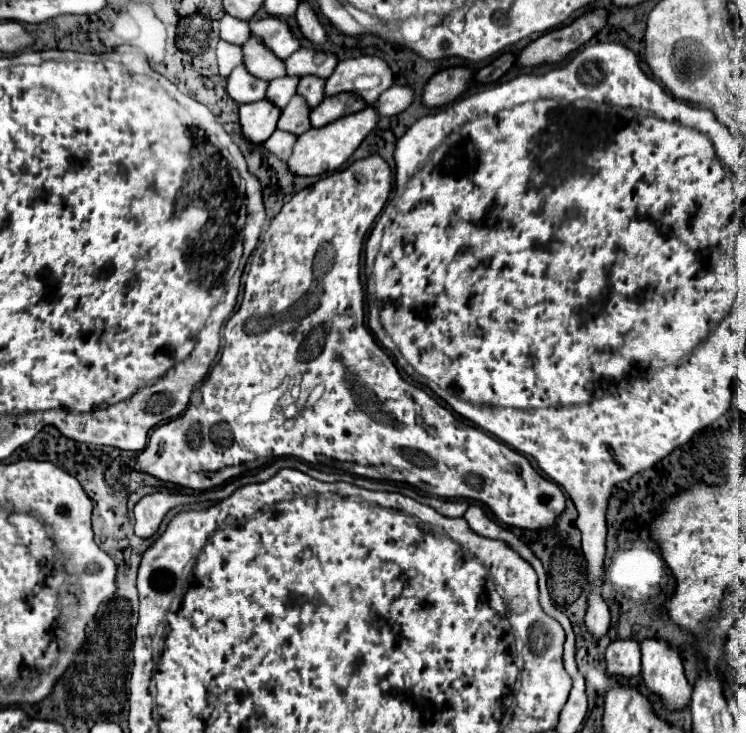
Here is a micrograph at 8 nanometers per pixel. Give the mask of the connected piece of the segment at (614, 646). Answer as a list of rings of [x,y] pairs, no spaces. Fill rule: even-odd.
[[[614,641],[606,649],[606,673],[608,677],[620,675],[626,679],[634,679],[640,675],[640,645],[636,641]]]

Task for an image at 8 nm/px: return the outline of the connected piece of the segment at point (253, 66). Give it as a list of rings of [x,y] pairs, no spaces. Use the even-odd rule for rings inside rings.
[[[248,39],[244,43],[242,51],[244,51],[244,67],[254,77],[270,83],[272,79],[286,75],[284,61],[278,61],[278,57],[272,57],[272,53],[268,53],[268,49],[264,49],[264,45],[260,45],[260,41]]]

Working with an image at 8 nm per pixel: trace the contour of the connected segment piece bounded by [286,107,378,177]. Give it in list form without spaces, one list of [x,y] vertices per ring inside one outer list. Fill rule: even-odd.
[[[366,107],[360,113],[354,113],[352,117],[342,117],[340,121],[334,121],[328,127],[320,127],[320,129],[312,127],[308,133],[296,139],[292,157],[286,163],[288,171],[298,177],[316,177],[340,169],[350,159],[350,155],[358,149],[358,145],[366,139],[366,135],[376,127],[376,123],[378,123],[376,109]]]

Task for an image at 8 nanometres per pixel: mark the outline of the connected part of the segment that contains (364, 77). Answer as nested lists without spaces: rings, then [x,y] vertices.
[[[364,55],[340,61],[326,81],[324,95],[334,97],[338,93],[354,93],[362,97],[366,105],[372,105],[372,101],[376,101],[376,97],[392,83],[394,77],[388,65],[378,57]]]

